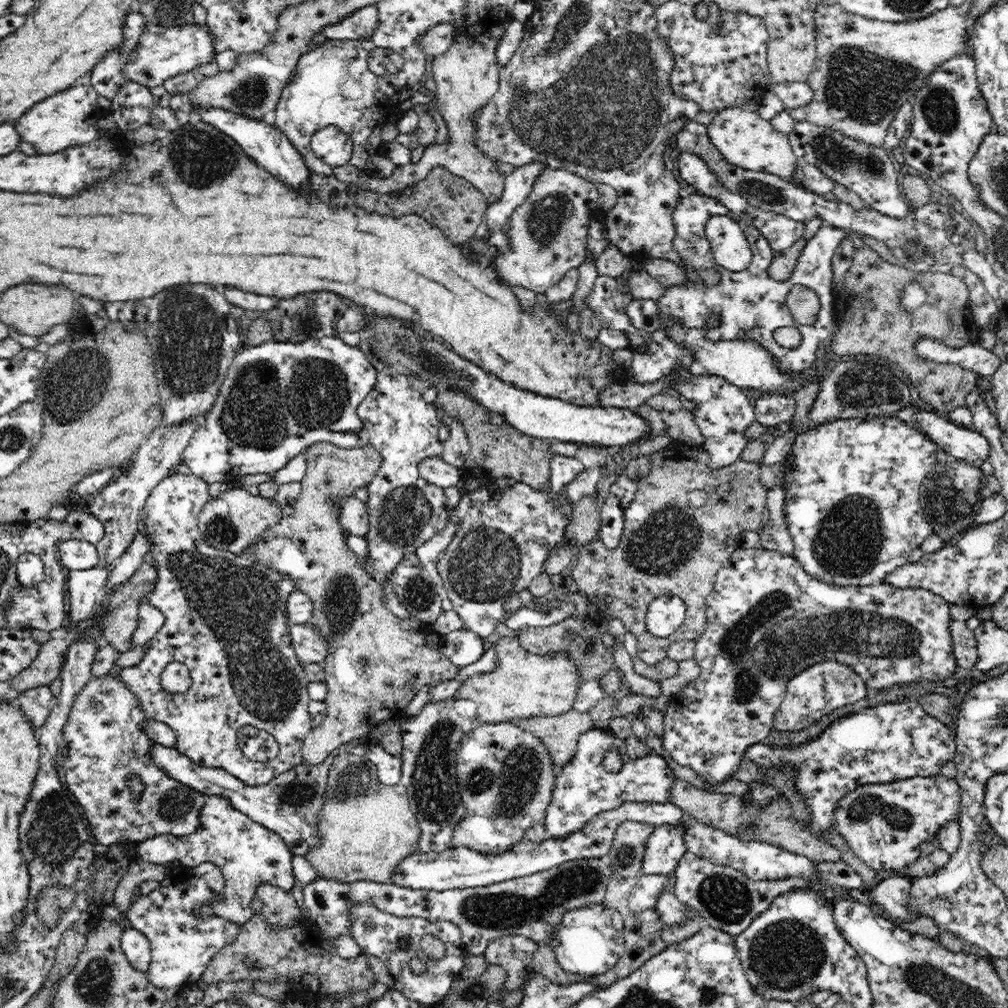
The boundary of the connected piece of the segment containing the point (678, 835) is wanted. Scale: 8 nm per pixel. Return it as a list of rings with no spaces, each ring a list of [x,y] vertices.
[[[682,823],[660,824],[647,840],[643,856],[643,875],[668,876],[675,871],[688,848]]]

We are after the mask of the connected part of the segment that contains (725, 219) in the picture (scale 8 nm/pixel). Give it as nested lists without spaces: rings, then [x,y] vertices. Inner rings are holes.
[[[715,214],[706,221],[704,235],[710,242],[716,264],[732,272],[746,270],[752,253],[742,227],[729,216]]]

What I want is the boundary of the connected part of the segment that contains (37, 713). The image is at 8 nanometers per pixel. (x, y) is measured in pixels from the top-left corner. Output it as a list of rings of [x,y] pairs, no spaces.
[[[40,685],[28,690],[13,700],[13,704],[20,705],[22,717],[32,723],[32,727],[38,730],[46,722],[51,711],[53,695],[49,685]]]

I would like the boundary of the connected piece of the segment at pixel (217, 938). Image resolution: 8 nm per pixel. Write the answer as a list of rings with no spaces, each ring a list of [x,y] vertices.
[[[216,864],[171,868],[169,874],[150,893],[137,893],[125,910],[128,927],[143,932],[151,944],[151,962],[146,972],[148,982],[162,991],[175,992],[185,984],[197,981],[212,957],[234,942],[241,925],[212,915],[198,919],[194,910],[214,902],[224,890],[224,876]]]

